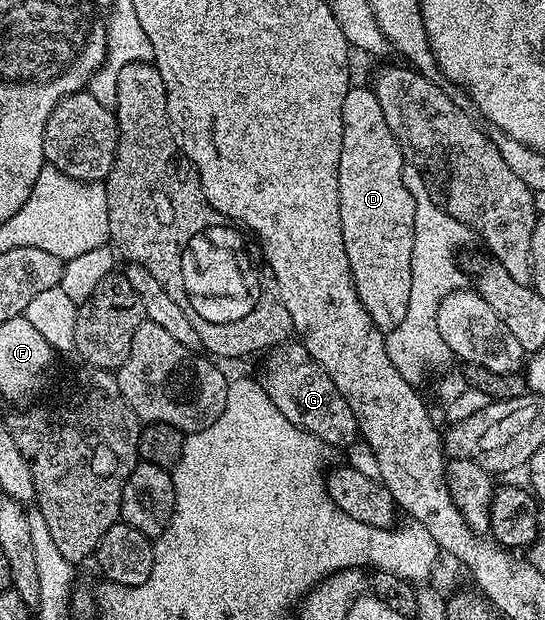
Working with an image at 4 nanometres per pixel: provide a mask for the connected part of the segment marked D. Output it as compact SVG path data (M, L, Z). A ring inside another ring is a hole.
M359 84L352 85L345 96L345 104L341 104L341 124L343 139L339 165L339 203L345 252L349 256L353 284L357 288L357 296L365 312L369 312L373 324L377 324L379 330L390 332L398 328L401 320L405 320L405 312L409 312L409 288L413 264L415 205L413 196L409 196L409 188L405 188L403 153L399 141L395 139L395 134L389 132L389 124L385 124L385 112L381 112L381 104L374 89L367 87L366 90Z

